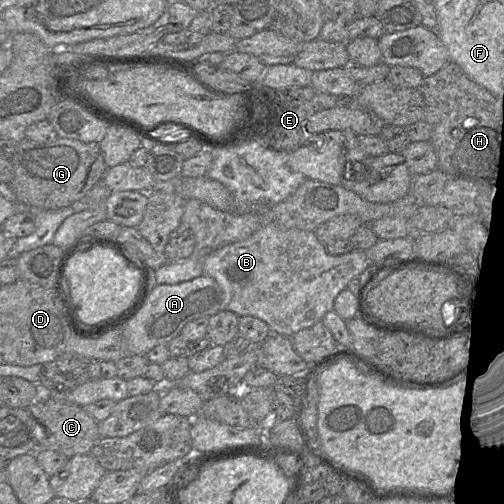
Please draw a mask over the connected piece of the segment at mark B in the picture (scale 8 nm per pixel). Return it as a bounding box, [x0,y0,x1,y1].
[203,224,369,337]

